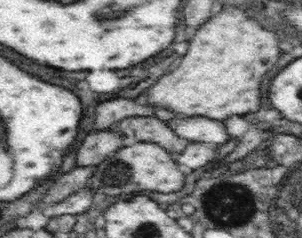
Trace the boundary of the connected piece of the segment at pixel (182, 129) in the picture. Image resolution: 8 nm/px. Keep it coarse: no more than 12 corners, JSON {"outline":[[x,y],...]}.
{"outline":[[207,117],[171,119],[171,129],[183,139],[227,143],[223,121]]}

